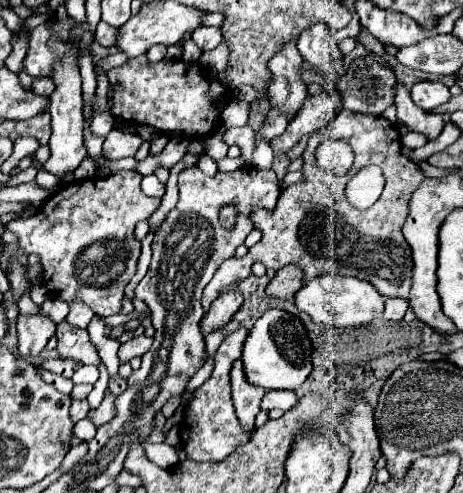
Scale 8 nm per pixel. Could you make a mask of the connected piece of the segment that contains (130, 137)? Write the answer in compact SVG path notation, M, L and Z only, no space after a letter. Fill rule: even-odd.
M113 129L105 137L103 153L107 159L123 159L123 157L133 157L139 147L141 147L141 137L137 133Z

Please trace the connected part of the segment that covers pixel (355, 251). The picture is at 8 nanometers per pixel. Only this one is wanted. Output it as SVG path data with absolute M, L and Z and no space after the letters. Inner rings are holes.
M343 109L337 119L325 129L325 133L339 133L339 137L343 135L343 139L349 141L353 153L355 153L355 163L351 167L351 171L347 173L347 177L333 177L329 173L317 171L315 167L315 149L317 149L317 141L321 139L321 135L311 135L307 149L303 151L303 181L289 185L281 191L279 195L279 203L275 207L275 211L271 211L263 223L257 227L263 233L261 243L257 243L255 247L249 249L249 253L241 259L227 259L215 273L215 277L209 281L209 285L203 289L203 309L205 313L211 305L211 301L215 301L219 297L219 293L231 285L237 285L241 281L245 281L251 275L251 265L255 261L263 263L269 269L281 269L289 263L295 263L303 269L305 279L313 279L325 273L335 273L335 275L351 275L357 279L365 279L369 281L381 295L385 297L409 297L409 289L411 289L411 271L413 271L413 255L411 255L411 247L405 241L401 227L409 215L409 199L413 195L413 191L425 181L425 173L421 171L421 167L417 163L413 163L409 157L405 157L401 153L401 141L399 141L399 131L397 127L393 129L393 125L385 119L385 117L375 117L375 115L357 115L353 111ZM363 165L379 165L383 169L383 175L387 179L385 189L381 193L381 197L377 199L377 203L367 209L367 211L359 211L355 207L351 207L345 199L345 179L351 179Z

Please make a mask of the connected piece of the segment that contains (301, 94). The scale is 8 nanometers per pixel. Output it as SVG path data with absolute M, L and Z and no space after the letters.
M295 41L285 43L269 63L273 73L273 83L269 85L269 101L289 119L301 111L307 99L307 85L301 79L301 63L303 57L299 55Z

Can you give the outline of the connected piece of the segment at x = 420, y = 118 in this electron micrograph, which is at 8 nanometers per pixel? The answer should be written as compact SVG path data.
M401 83L397 85L395 107L397 107L399 121L403 121L407 129L423 133L429 141L435 141L439 137L439 133L441 133L441 115L439 113L427 113L421 107L417 107L411 101L409 91Z

